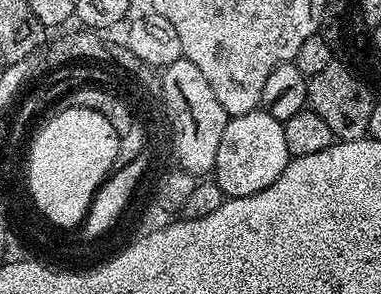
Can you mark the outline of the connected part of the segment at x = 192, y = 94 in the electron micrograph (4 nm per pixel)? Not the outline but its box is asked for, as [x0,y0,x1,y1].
[160,59,230,178]

